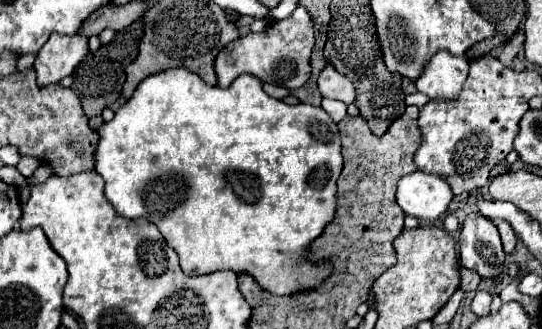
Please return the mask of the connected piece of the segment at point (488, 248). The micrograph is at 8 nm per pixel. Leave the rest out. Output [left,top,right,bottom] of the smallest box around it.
[459,213,505,279]

